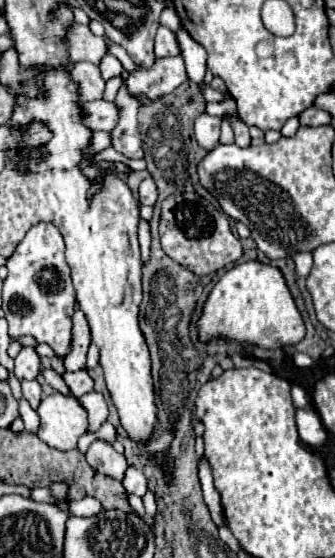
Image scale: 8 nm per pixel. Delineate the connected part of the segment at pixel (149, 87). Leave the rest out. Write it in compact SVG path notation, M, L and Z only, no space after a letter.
M181 56L175 58L155 58L155 68L151 72L143 72L137 68L135 74L127 76L127 88L131 94L145 94L151 98L159 98L161 94L169 94L179 88L187 80L185 62Z

